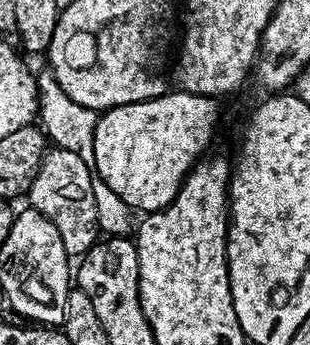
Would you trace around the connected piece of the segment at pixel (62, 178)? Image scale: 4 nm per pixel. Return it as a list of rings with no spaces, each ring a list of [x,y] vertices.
[[[52,147],[45,152],[32,186],[26,192],[30,207],[49,218],[57,228],[57,234],[61,234],[68,257],[82,258],[100,239],[97,202],[93,194],[95,183],[93,168],[88,161],[82,160],[73,150]]]

